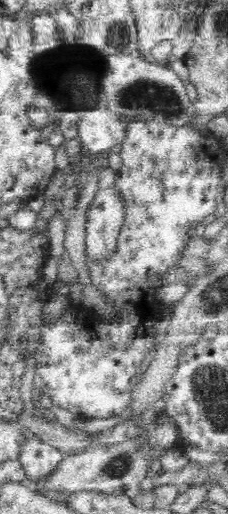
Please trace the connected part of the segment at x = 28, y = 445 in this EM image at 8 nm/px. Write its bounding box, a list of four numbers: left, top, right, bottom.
[19,432,65,483]

